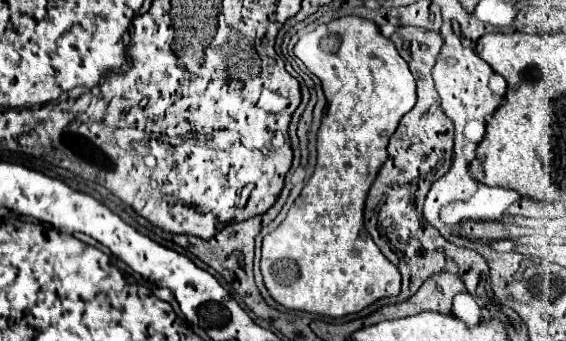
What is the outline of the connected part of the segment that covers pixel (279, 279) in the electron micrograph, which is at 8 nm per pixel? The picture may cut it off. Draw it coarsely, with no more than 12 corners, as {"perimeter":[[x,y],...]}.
{"perimeter":[[372,21],[294,55],[328,107],[318,163],[260,269],[342,317],[400,293],[364,203],[416,79]]}

